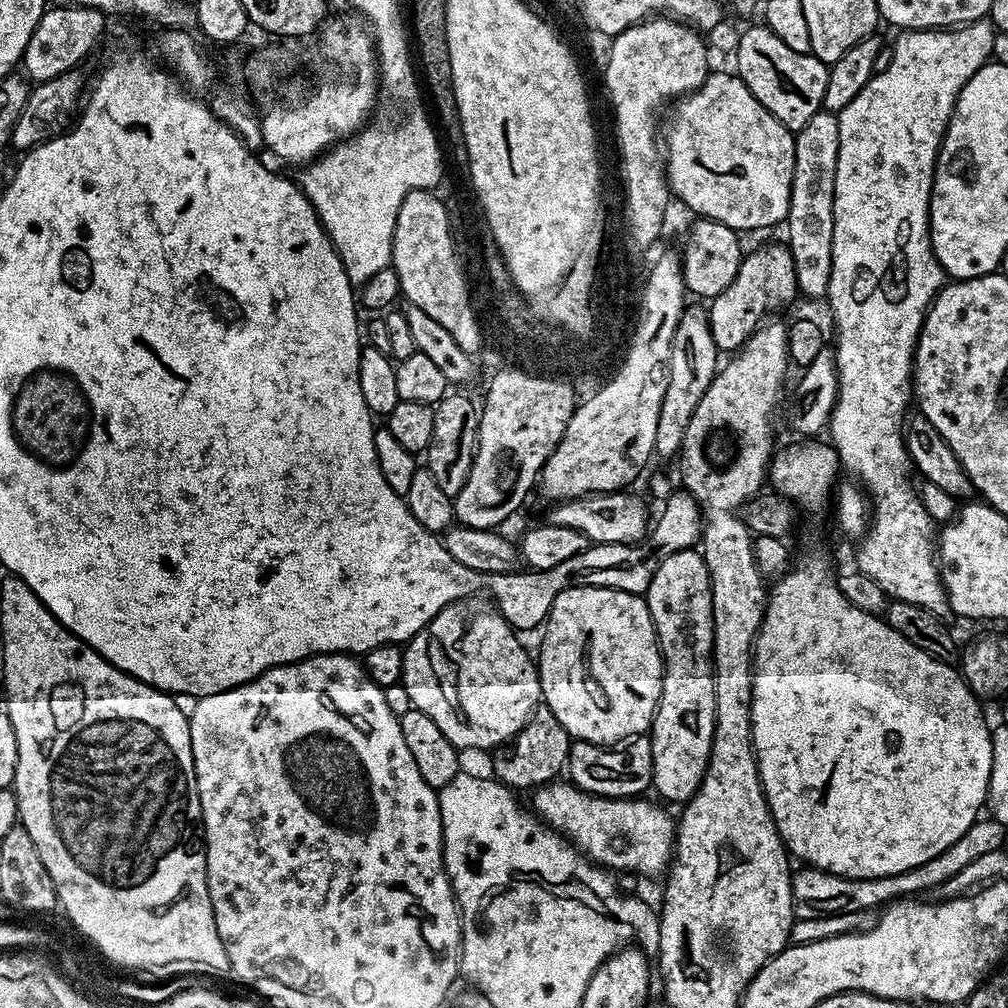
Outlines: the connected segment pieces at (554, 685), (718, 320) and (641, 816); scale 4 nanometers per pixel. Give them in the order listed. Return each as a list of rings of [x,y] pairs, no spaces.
[[[594,585],[562,590],[550,606],[543,632],[544,641],[538,655],[540,694],[572,740],[616,746],[651,729],[664,681],[664,658],[660,655],[648,601],[643,595]]]
[[[787,243],[764,244],[752,253],[745,255],[738,266],[738,274],[734,274],[734,282],[722,290],[722,294],[711,297],[707,305],[710,334],[714,334],[714,342],[721,353],[735,353],[744,347],[753,332],[765,323],[767,312],[776,312],[784,308],[792,299],[797,299],[798,289],[794,274],[794,258],[790,254]]]
[[[553,782],[541,784],[531,793],[531,811],[535,813],[548,828],[567,838],[575,844],[589,860],[608,870],[620,872],[637,872],[640,876],[660,876],[667,873],[674,855],[677,821],[659,803],[651,804],[648,798],[629,798],[615,800],[609,796],[595,796],[584,792],[571,782]]]

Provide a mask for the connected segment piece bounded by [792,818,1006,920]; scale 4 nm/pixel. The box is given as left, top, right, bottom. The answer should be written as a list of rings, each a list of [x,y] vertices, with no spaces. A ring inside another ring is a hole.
[[[977,819],[976,823],[970,826],[970,830],[966,830],[966,834],[962,834],[962,838],[958,838],[958,842],[954,842],[954,846],[950,846],[942,854],[930,858],[930,862],[922,862],[922,866],[918,866],[914,870],[906,870],[902,874],[894,874],[886,878],[852,880],[849,876],[830,874],[829,872],[823,872],[820,868],[801,867],[801,872],[798,872],[798,870],[792,872],[792,903],[794,905],[795,919],[805,920],[806,918],[822,918],[823,916],[837,916],[838,914],[876,910],[889,902],[895,902],[901,898],[915,897],[917,895],[915,892],[924,892],[927,888],[932,888],[932,890],[939,889],[941,884],[945,884],[947,880],[954,878],[954,874],[958,874],[958,870],[970,866],[970,862],[974,862],[974,858],[982,858],[982,854],[990,854],[990,850],[1003,849],[1006,844],[1004,843],[1004,832],[1006,832],[1005,825],[999,824],[994,819]]]

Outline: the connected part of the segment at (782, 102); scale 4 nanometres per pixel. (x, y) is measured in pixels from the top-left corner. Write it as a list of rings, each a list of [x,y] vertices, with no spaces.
[[[760,22],[746,29],[736,44],[735,75],[746,82],[750,94],[754,94],[754,98],[758,98],[758,102],[762,102],[762,106],[793,134],[800,132],[802,126],[823,109],[828,69],[829,65],[823,64],[811,52],[790,50],[778,34]]]

